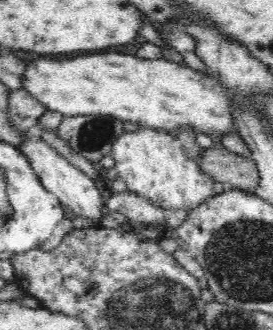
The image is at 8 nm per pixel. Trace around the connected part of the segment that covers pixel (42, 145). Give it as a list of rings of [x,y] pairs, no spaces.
[[[36,130],[23,133],[23,145],[19,149],[49,194],[55,195],[63,206],[67,205],[73,216],[88,217],[96,221],[96,225],[99,226],[103,215],[105,215],[103,208],[106,207],[106,194],[99,190],[97,182],[75,168],[68,159],[59,155],[51,145],[42,139]]]

